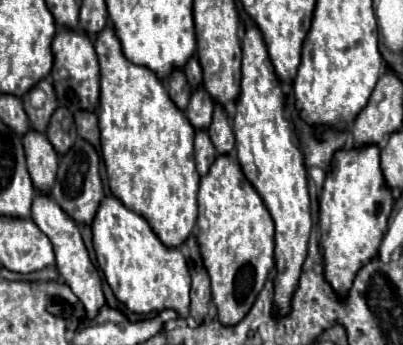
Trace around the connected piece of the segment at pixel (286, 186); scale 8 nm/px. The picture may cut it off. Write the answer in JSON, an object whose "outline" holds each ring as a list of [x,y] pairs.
{"outline":[[[253,24],[247,28],[243,38],[243,78],[241,78],[241,94],[235,104],[235,116],[233,116],[233,132],[235,132],[235,150],[237,160],[243,168],[243,174],[253,184],[253,188],[261,194],[267,210],[271,212],[271,218],[275,220],[275,304],[279,306],[281,314],[289,312],[291,296],[297,288],[297,278],[301,274],[301,266],[307,258],[307,242],[311,234],[311,208],[309,208],[309,188],[307,188],[307,168],[305,168],[305,156],[303,150],[293,142],[293,134],[297,132],[291,122],[285,118],[285,96],[281,90],[281,82],[275,74],[275,68],[269,60],[269,52],[263,40],[261,30]]]}

